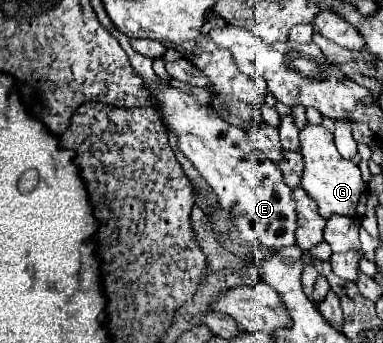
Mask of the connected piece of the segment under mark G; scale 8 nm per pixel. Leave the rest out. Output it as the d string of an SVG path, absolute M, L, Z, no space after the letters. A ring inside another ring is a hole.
M306 125L300 131L300 153L304 157L304 175L302 175L302 187L308 191L312 199L318 203L318 211L324 219L330 219L332 215L346 215L346 217L360 217L364 213L366 205L366 185L360 177L360 169L356 163L346 161L336 145L332 133L324 129L324 125Z

